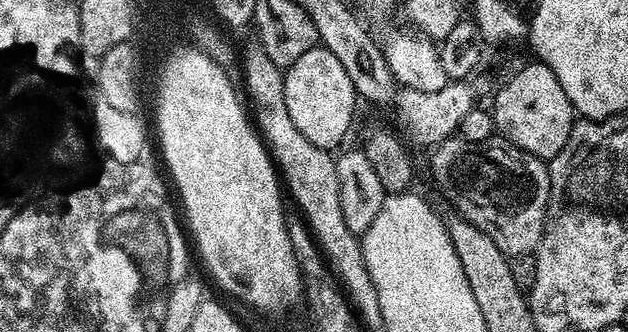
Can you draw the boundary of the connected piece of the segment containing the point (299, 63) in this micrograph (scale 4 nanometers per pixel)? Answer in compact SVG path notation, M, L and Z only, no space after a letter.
M313 46L300 60L296 60L284 70L284 104L288 104L288 116L292 116L292 124L300 128L316 148L337 151L350 125L354 122L354 102L359 101L348 72L344 72L344 64L332 56L325 46Z

